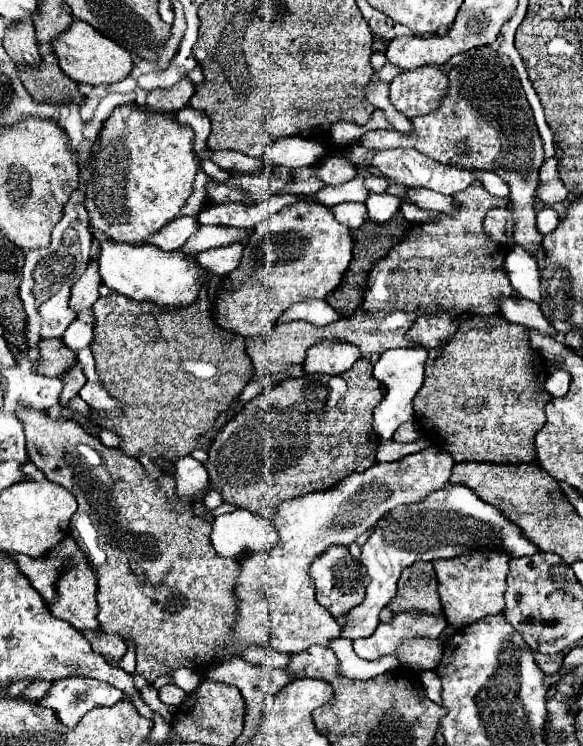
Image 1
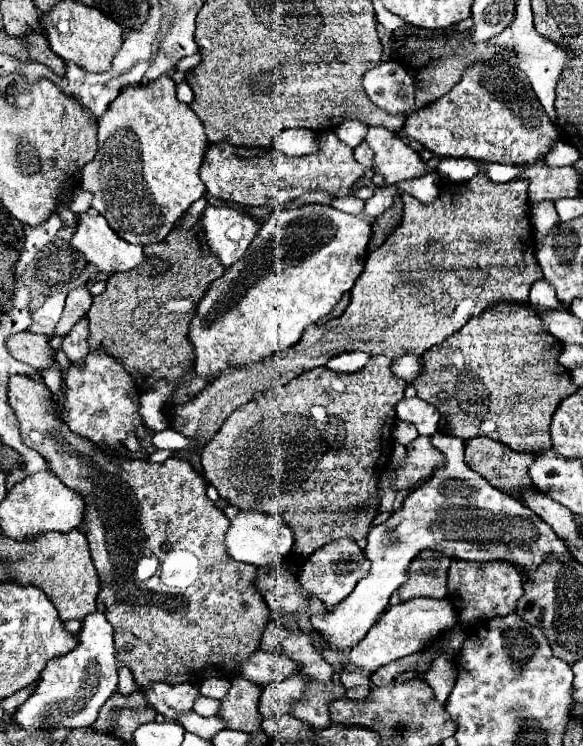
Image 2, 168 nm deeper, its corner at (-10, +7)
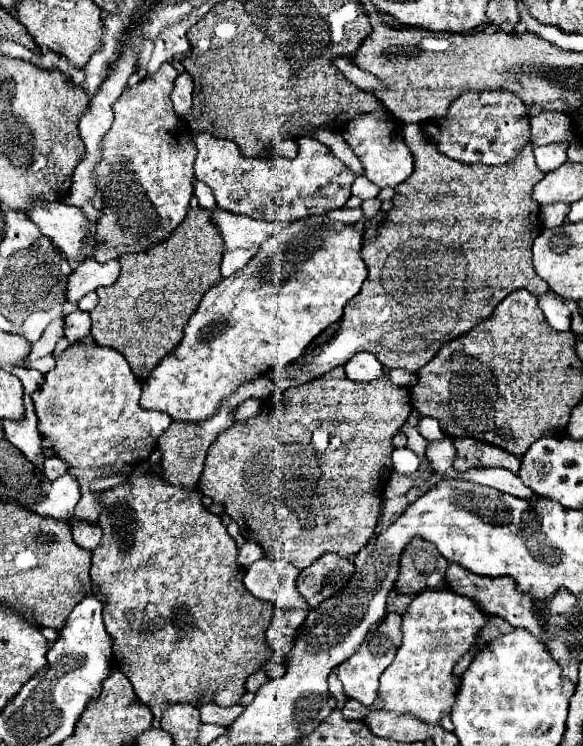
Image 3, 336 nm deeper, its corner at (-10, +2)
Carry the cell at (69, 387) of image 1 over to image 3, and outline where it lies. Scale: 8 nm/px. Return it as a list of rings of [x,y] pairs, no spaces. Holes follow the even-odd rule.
[[[74,311],[64,317],[64,335],[70,343],[78,343],[90,333],[90,313]]]

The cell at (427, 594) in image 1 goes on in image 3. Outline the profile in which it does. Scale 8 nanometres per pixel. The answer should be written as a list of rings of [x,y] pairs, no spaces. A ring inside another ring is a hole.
[[[416,537],[400,555],[400,569],[394,585],[398,593],[404,595],[416,595],[424,589],[442,589],[446,567],[448,561],[438,553],[438,549]]]

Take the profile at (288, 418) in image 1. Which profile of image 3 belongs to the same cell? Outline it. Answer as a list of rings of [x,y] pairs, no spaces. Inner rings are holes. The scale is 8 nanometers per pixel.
[[[336,367],[314,381],[286,389],[282,395],[282,401],[276,401],[274,397],[266,399],[254,419],[246,421],[246,425],[234,423],[230,429],[226,429],[216,439],[216,443],[212,445],[212,449],[206,455],[206,463],[204,463],[204,471],[202,471],[198,489],[204,495],[208,495],[214,503],[220,503],[224,507],[224,511],[230,515],[230,519],[234,523],[238,523],[244,539],[256,541],[258,545],[262,545],[262,549],[266,551],[266,557],[270,557],[270,559],[288,561],[300,571],[306,569],[312,561],[316,561],[324,553],[336,553],[340,557],[352,559],[374,535],[376,523],[380,519],[380,509],[382,509],[382,491],[392,475],[392,451],[394,451],[392,437],[394,437],[394,433],[400,431],[400,427],[404,425],[410,411],[412,411],[412,403],[410,403],[410,391],[406,387],[398,387],[392,381],[354,383],[346,377],[342,367]]]

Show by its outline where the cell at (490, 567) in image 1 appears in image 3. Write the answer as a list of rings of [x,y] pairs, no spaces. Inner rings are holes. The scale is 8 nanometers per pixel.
[[[450,563],[448,569],[446,569],[446,577],[444,579],[446,579],[446,585],[452,591],[472,597],[484,609],[484,613],[498,615],[498,617],[506,619],[510,625],[530,631],[540,643],[544,643],[544,621],[536,619],[534,601],[530,601],[530,597],[522,597],[518,593],[518,589],[514,589],[514,581],[510,581],[508,577],[482,577],[482,575],[470,573],[468,569],[464,569],[464,567],[456,565],[456,563]]]

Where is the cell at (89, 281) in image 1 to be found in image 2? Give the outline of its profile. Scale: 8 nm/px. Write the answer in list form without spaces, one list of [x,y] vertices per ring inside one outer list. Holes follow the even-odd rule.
[[[90,282],[88,284],[84,284],[84,286],[78,286],[78,288],[74,288],[70,294],[68,294],[68,298],[66,298],[66,306],[64,306],[64,314],[62,314],[62,320],[58,322],[58,328],[56,328],[56,336],[66,336],[70,330],[72,330],[72,326],[76,324],[76,322],[80,322],[86,314],[88,314],[88,310],[90,310],[90,306],[92,306],[92,294],[90,294]]]

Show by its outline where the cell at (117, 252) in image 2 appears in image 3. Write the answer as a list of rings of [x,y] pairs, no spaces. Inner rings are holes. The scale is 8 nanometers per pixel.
[[[38,199],[28,209],[26,217],[40,229],[44,237],[48,237],[58,249],[62,249],[62,253],[72,259],[92,255],[96,249],[96,241],[86,243],[90,225],[82,217],[80,209],[74,209],[60,201]]]

